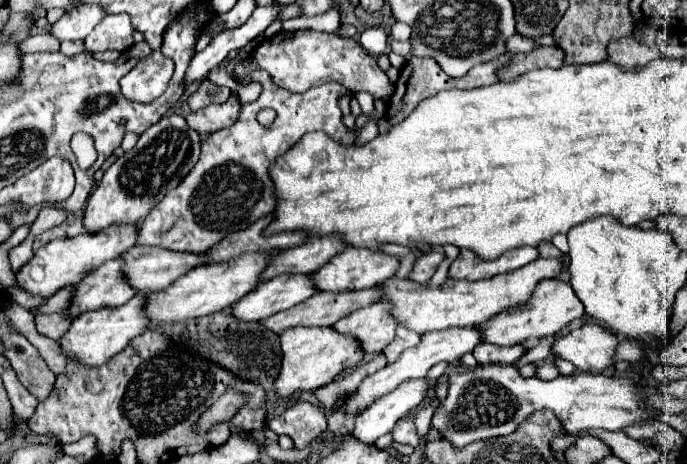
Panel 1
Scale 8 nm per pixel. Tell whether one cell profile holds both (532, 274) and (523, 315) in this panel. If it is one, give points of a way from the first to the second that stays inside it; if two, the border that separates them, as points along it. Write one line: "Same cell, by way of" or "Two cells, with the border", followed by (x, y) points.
Two cells, with the border (479, 325), (497, 317), (498, 314), (506, 310), (527, 304), (536, 286), (542, 280), (558, 279)

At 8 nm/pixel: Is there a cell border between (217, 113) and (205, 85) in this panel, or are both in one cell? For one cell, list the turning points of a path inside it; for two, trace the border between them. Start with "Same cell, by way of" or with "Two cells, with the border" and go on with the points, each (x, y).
Two cells, with the border (188, 112), (197, 112), (198, 110), (204, 109), (206, 106), (215, 103), (223, 104), (230, 97), (231, 92)

